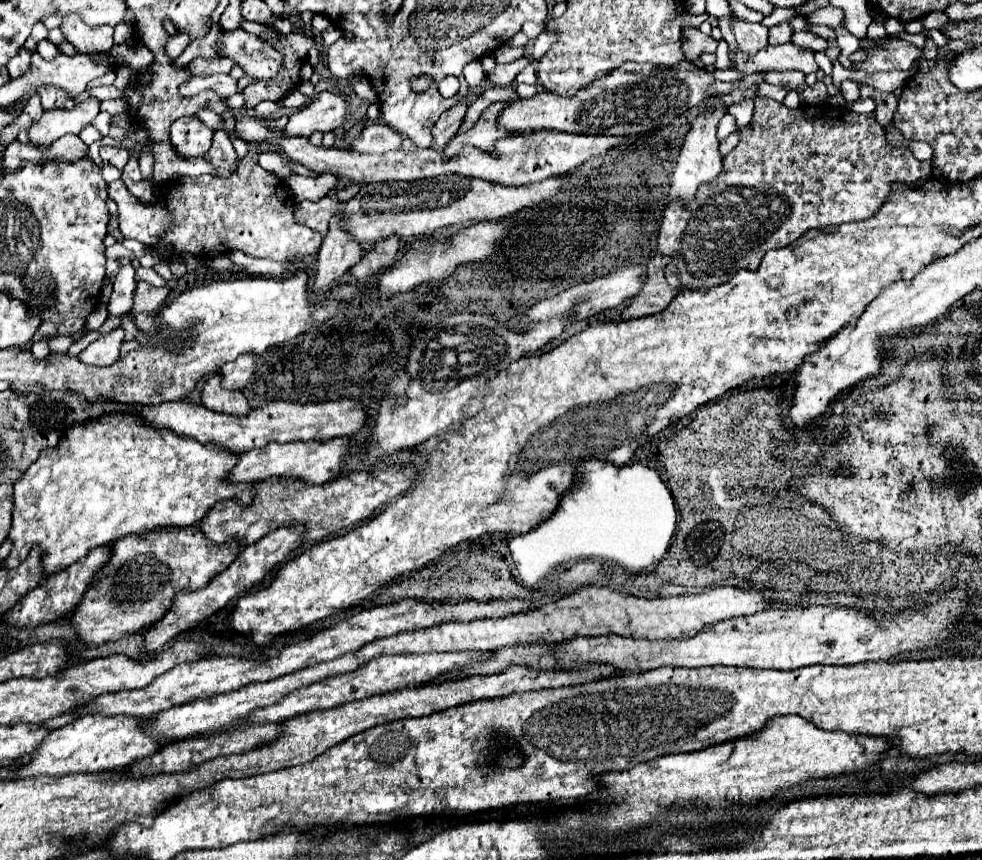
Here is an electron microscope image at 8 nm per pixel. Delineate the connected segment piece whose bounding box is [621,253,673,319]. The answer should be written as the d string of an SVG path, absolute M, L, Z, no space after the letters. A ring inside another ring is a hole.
M659 253L647 263L647 281L641 293L631 299L621 319L635 319L635 317L647 317L651 313L661 313L669 305L673 297L673 289L665 279L665 267L669 263L671 263L671 257L665 257Z

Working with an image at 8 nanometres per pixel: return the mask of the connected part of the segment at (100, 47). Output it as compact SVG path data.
M65 15L59 29L63 31L65 39L81 53L93 51L109 51L113 47L113 29L103 27L87 27L79 15Z

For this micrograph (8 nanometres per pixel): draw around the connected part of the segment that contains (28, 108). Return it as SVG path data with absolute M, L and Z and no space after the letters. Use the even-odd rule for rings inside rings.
M33 95L29 99L29 103L25 105L25 113L31 115L33 121L37 121L41 115L43 115L43 107L41 107L41 101L39 101L39 95Z

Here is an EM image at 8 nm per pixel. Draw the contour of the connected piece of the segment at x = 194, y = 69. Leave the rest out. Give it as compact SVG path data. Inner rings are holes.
M193 59L185 69L191 73L191 75L199 75L199 77L205 77L205 75L215 75L215 73L229 73L233 67L231 59Z

